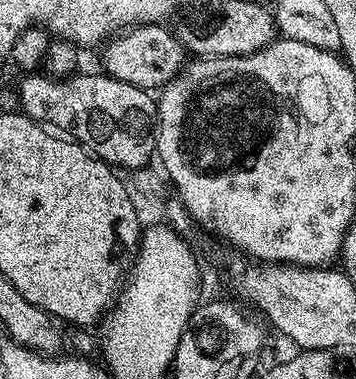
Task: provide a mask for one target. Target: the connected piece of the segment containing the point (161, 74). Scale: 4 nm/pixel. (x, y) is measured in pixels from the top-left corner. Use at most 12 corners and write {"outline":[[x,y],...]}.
{"outline":[[163,24],[132,26],[102,47],[102,69],[162,91],[185,65]]}

